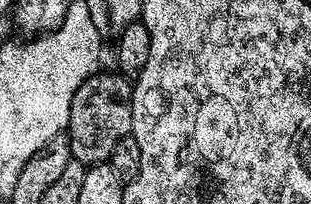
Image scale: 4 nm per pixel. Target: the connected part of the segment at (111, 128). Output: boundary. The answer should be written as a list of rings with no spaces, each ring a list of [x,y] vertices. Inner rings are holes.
[[[101,69],[78,85],[74,101],[70,101],[66,134],[70,153],[79,163],[107,163],[110,153],[114,153],[114,145],[131,135],[132,88],[133,84],[125,76],[112,69]]]

